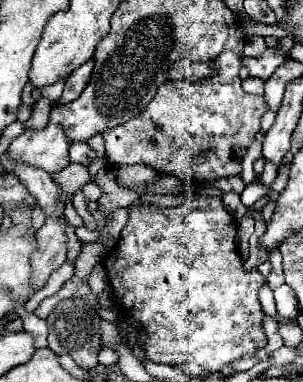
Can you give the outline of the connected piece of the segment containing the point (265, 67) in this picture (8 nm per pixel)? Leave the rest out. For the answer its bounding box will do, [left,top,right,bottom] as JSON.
[242,48,286,82]

